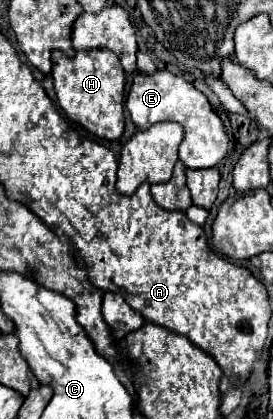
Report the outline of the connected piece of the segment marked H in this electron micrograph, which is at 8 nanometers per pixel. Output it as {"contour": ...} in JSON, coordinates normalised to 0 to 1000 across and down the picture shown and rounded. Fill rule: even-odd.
{"contour":[[[399,117],[355,122],[282,122],[267,141],[223,122],[194,122],[194,169],[209,246],[234,272],[304,298],[319,313],[370,332],[436,332],[458,303],[451,279],[451,227],[458,227],[458,169],[429,131]]]}

